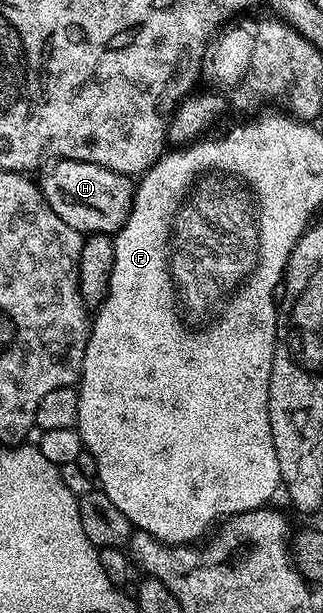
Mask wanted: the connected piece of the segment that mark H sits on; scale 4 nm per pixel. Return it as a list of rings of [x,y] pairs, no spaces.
[[[61,159],[44,179],[41,190],[47,203],[73,229],[92,235],[114,236],[133,215],[133,196],[136,184],[132,176],[122,175],[85,161]]]

